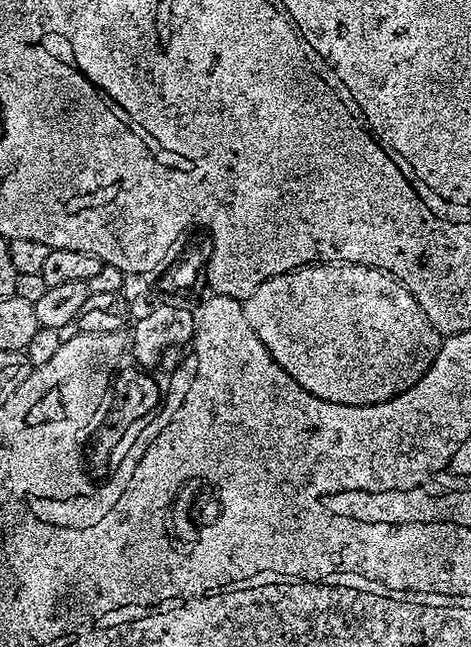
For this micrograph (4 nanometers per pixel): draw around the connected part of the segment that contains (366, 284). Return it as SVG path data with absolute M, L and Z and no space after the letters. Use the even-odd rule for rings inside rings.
M343 262L308 264L305 268L296 268L293 272L278 274L266 282L262 282L258 286L258 290L254 290L254 294L250 294L250 298L246 298L242 303L246 310L246 319L250 321L250 327L254 329L254 334L258 334L262 346L266 346L266 350L270 350L270 358L274 358L274 362L278 362L278 366L282 366L282 370L286 370L286 374L290 374L290 378L294 378L294 382L298 382L298 386L302 386L302 390L310 390L310 394L314 394L326 402L366 406L386 402L390 398L410 390L410 386L414 386L414 382L418 382L418 378L422 378L422 374L426 374L426 370L430 370L434 358L438 358L438 350L442 343L440 332L432 325L430 318L426 318L426 314L422 310L422 306L418 306L414 294L410 294L410 290L405 284L401 284L396 277L385 272L383 268L371 268L361 264Z

